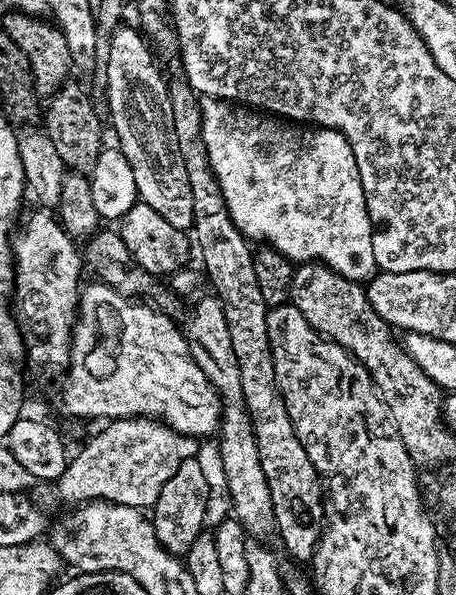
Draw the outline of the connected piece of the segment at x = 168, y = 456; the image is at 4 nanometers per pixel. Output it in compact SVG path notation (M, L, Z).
M131 417L129 419L119 419L108 421L102 428L104 428L101 432L97 433L91 441L88 442L87 445L84 446L83 449L80 450L79 453L72 455L70 457L67 469L63 471L61 474L61 478L57 482L57 488L59 488L59 496L63 500L68 500L68 505L78 506L81 504L86 504L92 501L105 501L110 502L112 504L117 505L125 505L133 508L138 508L140 510L147 510L151 507L154 507L154 504L157 498L160 497L161 486L165 484L173 476L174 471L181 466L181 463L194 459L198 454L200 444L194 437L191 436L183 436L177 431L173 431L171 428L168 428L166 424L154 417Z

